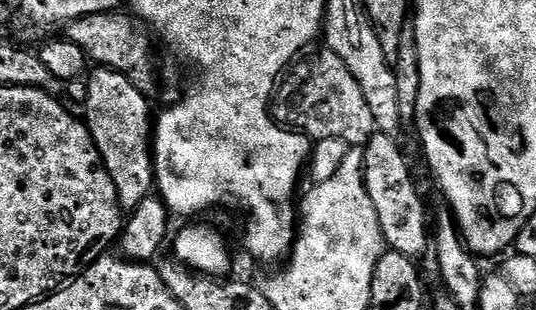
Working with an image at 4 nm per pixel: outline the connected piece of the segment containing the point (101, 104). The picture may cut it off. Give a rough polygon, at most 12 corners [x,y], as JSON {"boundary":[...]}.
{"boundary":[[111,67],[88,75],[83,118],[121,209],[155,190],[153,114]]}

